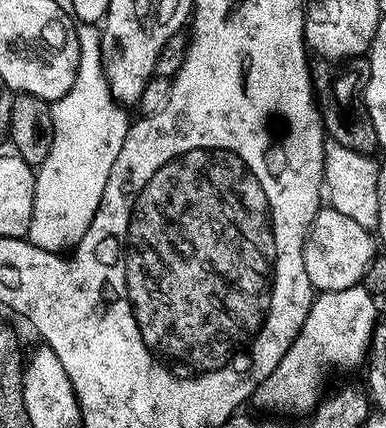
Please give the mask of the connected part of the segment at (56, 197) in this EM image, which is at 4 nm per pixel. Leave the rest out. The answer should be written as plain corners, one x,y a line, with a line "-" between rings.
80,55
73,86
50,105
49,154
35,172
33,214
26,239
46,252
55,253
55,240
72,240
67,250
74,249
97,214
109,170
113,170
113,156
107,148
122,148
129,127
129,119
118,107
122,108
112,97
98,57

